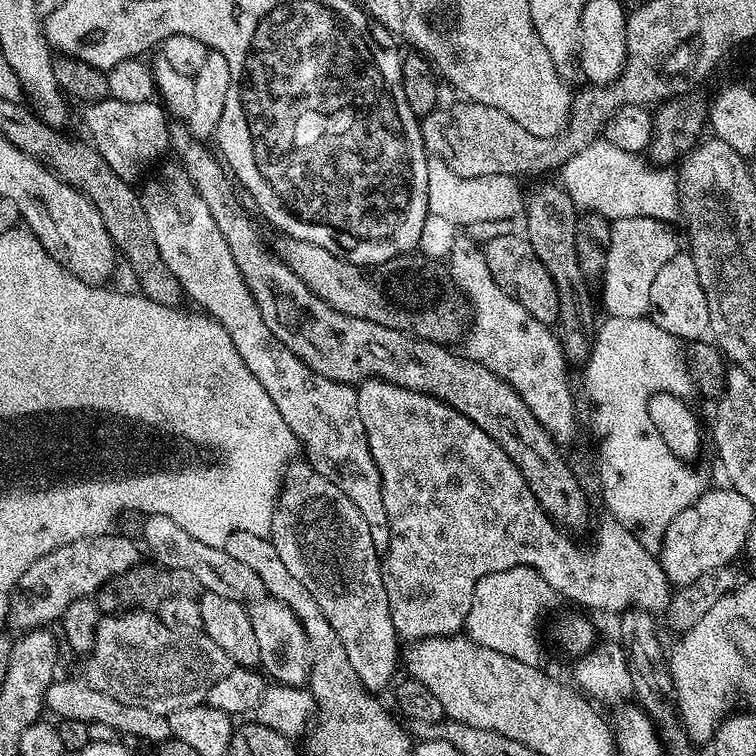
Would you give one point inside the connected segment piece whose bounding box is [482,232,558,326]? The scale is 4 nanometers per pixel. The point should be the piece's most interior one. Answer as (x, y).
(511, 259)

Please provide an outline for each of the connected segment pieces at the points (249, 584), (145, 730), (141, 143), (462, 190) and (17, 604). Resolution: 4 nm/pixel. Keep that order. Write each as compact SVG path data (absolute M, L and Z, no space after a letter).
M154 514L153 516L144 516L143 520L142 520L142 537L143 536L144 536L144 540L145 540L145 541L143 540L143 543L146 545L146 548L147 548L146 543L148 543L148 548L150 551L152 551L151 559L153 561L155 561L155 563L159 564L161 568L166 568L166 569L171 570L173 573L179 574L179 572L185 572L186 575L193 576L193 578L196 579L197 582L201 584L199 587L201 589L203 589L203 591L205 591L205 592L213 592L214 594L222 594L226 598L234 598L235 600L239 600L241 602L251 602L253 600L258 600L258 599L261 599L261 597L263 597L265 595L265 590L264 590L264 587L262 586L262 578L258 578L258 574L254 574L254 570L249 570L249 568L247 566L245 566L243 562L238 562L234 558L230 558L230 554L226 554L226 550L224 549L224 547L223 548L215 548L214 546L206 546L206 542L198 542L198 538L190 538L190 534L186 534L186 530L182 530L182 526L178 526L178 522L174 522L174 518L166 518L166 514Z
M57 678L46 690L44 707L50 713L53 712L60 720L77 720L87 724L101 724L110 726L121 737L133 736L136 740L149 740L152 746L161 744L164 740L172 739L170 722L167 716L158 714L154 710L146 710L142 706L130 706L118 702L118 698L110 698L110 694L102 694L102 690L94 690L83 679L63 680Z
M109 98L83 105L82 112L84 128L89 132L87 135L90 142L96 147L98 154L106 158L110 170L114 170L118 178L135 181L135 176L142 175L144 168L150 167L153 163L152 168L160 160L159 156L164 151L169 151L170 116L164 104L155 99L146 102L118 102Z
M432 154L428 157L426 170L428 211L446 218L455 226L472 226L476 222L516 218L516 215L519 217L525 211L526 196L523 191L520 193L520 183L517 177L506 174L464 178L454 174L454 170L446 166L441 156Z
M109 530L102 536L70 542L50 550L50 554L42 554L42 558L38 558L22 578L18 578L16 591L8 604L7 627L17 628L17 633L23 634L51 625L51 620L59 621L72 602L91 597L103 584L110 582L110 578L141 563L141 545L136 545L131 535L115 536L114 533Z

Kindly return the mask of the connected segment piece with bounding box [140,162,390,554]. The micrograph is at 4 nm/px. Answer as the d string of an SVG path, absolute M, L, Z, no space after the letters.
M171 162L164 166L157 167L158 172L145 184L140 190L140 201L142 202L143 210L146 213L146 218L149 219L151 234L154 235L154 242L158 245L158 252L162 257L162 262L166 266L170 266L170 270L174 274L174 278L178 278L181 288L184 289L185 297L190 301L193 300L193 305L199 306L212 319L218 321L226 330L226 334L230 334L230 338L234 342L234 350L238 350L238 354L242 357L242 362L246 362L246 366L250 370L250 374L254 374L254 378L258 378L258 382L262 382L262 390L266 390L266 394L270 394L270 398L274 402L274 406L278 406L278 414L282 414L282 422L286 422L286 426L292 433L296 435L299 447L306 455L307 463L312 465L312 468L318 474L322 474L330 482L334 482L334 486L338 486L338 490L342 490L342 494L346 494L346 498L350 498L350 502L354 502L354 506L358 506L358 514L362 514L362 519L365 520L366 526L370 526L370 542L374 542L377 552L383 554L390 542L390 522L386 522L386 505L382 502L382 490L380 489L380 475L378 468L374 466L374 458L370 454L370 446L366 442L366 430L362 426L362 414L358 414L358 398L356 397L356 388L350 384L342 382L334 382L330 378L326 378L322 374L318 374L314 370L310 370L310 366L306 366L306 362L302 362L297 358L290 349L287 348L278 338L274 338L274 334L270 334L270 330L266 326L266 322L262 322L262 314L258 310L258 306L254 302L254 298L250 294L250 290L244 281L244 275L238 270L238 262L234 262L234 254L230 254L230 246L226 246L226 238L222 238L222 230L218 230L217 223L214 222L213 215L210 214L209 207L206 206L205 199L194 186L194 182L190 182L190 174L186 174L186 170L179 162Z

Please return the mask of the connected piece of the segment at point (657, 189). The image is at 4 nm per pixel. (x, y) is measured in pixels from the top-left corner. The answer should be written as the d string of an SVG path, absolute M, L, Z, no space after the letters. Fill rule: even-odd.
M603 138L590 142L586 150L578 150L578 154L559 169L558 180L577 209L596 212L609 221L654 218L672 222L680 216L676 172L671 167L649 162L643 155L622 150Z

